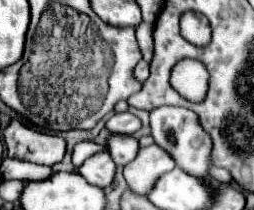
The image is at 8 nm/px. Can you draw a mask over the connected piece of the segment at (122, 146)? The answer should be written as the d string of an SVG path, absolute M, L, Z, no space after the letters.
M113 134L105 140L105 144L107 144L107 152L111 154L111 158L117 166L125 166L129 160L133 160L135 152L139 150L139 144L137 144L135 136Z

